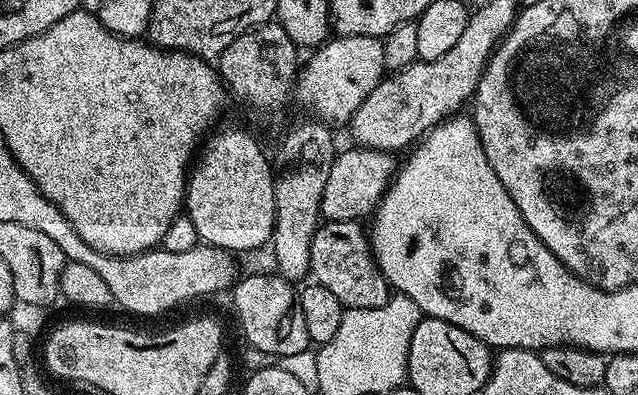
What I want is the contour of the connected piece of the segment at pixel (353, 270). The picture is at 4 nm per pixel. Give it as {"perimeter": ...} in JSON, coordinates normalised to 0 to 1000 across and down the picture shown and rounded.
{"perimeter":[[[550,554],[549,559],[524,559],[522,565],[508,559],[495,577],[492,610],[486,620],[486,696],[494,714],[502,716],[538,777],[553,777],[555,782],[592,782],[592,772],[605,772],[611,754],[611,719],[605,701],[596,689],[596,676],[589,666],[589,653],[583,648],[583,620],[578,587],[569,562]]]}

